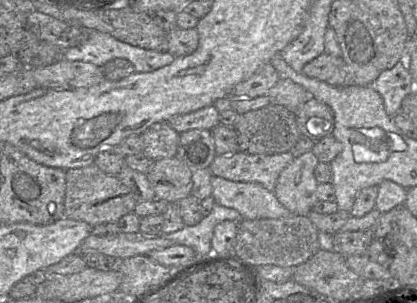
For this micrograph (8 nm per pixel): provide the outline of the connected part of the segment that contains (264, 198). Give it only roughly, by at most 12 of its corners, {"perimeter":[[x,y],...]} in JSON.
{"perimeter":[[212,176],[216,204],[242,219],[293,215],[258,183]]}

